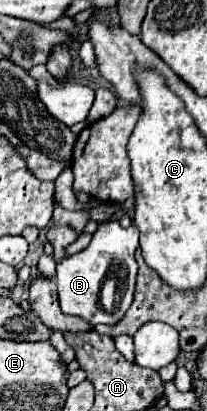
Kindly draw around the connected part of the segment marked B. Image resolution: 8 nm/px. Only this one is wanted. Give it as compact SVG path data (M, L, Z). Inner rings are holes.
M109 219L99 225L95 231L91 243L79 251L77 255L65 257L61 263L57 263L57 291L59 291L59 303L61 311L65 315L77 315L93 325L97 323L107 323L113 325L117 319L125 315L133 301L133 289L135 289L135 275L137 275L137 263L135 263L135 249L139 247L139 229L135 225L131 227L121 227L117 219ZM111 265L125 265L125 275L115 273L115 303L109 309L101 301L101 289L103 283L109 277Z

